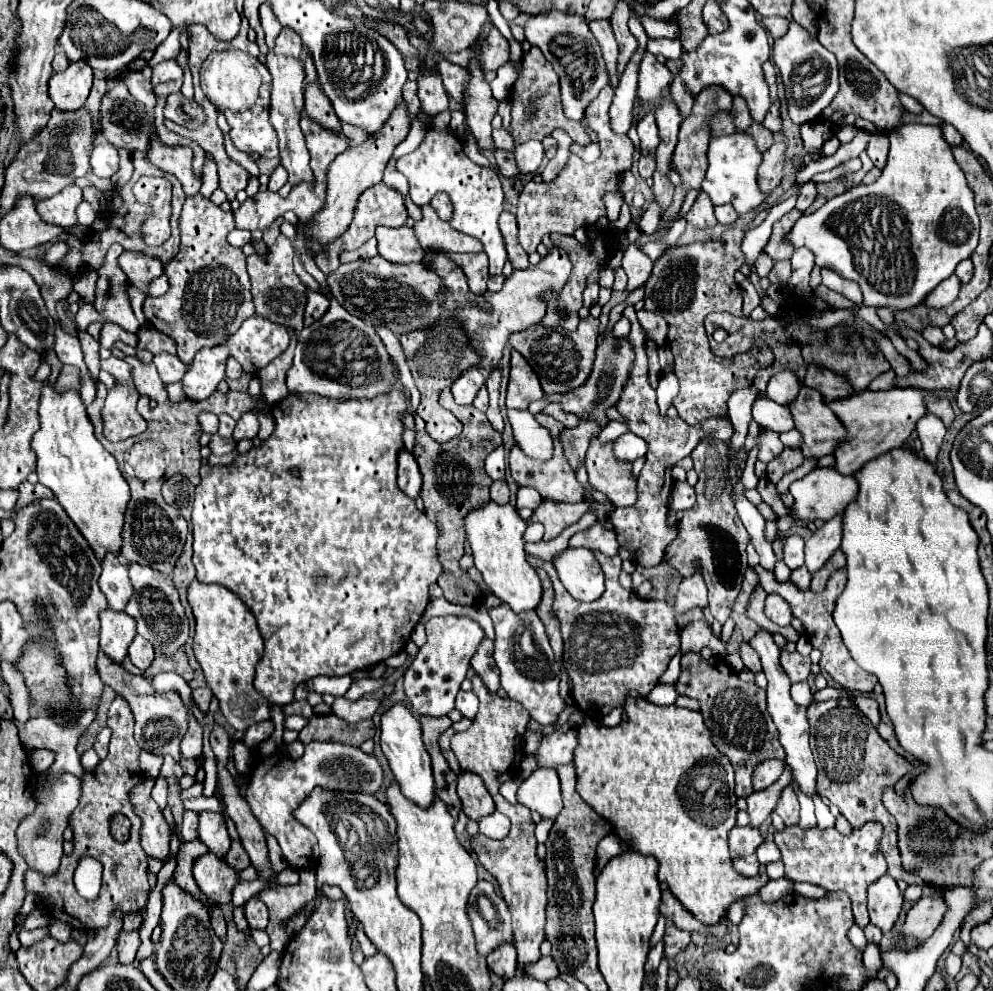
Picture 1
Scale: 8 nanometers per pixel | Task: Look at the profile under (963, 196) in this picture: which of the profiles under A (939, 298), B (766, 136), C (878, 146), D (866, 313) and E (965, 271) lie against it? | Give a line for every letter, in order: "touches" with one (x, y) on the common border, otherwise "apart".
A: touches (935, 287)
B: apart
C: touches (888, 152)
D: touches (869, 305)
E: touches (959, 262)

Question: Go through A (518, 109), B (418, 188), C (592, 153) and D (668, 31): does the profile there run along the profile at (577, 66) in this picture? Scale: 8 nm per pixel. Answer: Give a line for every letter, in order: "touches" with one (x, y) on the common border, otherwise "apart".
A: touches (558, 83)
B: apart
C: apart
D: apart

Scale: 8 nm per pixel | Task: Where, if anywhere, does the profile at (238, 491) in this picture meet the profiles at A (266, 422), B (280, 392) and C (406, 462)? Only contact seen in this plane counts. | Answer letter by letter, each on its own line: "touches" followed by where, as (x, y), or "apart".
A: touches (273, 427)
B: touches (280, 399)
C: touches (396, 477)

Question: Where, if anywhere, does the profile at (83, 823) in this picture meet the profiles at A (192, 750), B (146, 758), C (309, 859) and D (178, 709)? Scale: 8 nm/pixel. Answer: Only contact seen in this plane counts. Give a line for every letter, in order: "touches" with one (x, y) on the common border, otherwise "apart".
A: apart
B: touches (138, 763)
C: apart
D: touches (133, 719)

